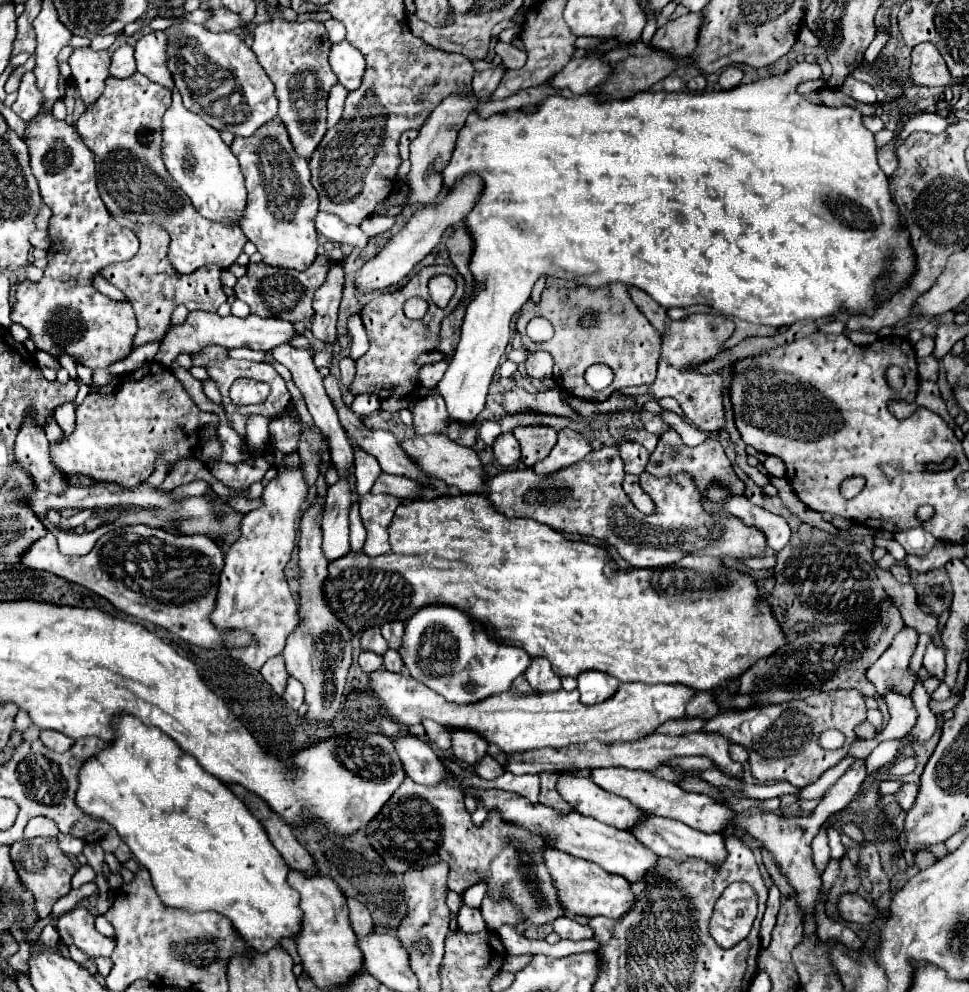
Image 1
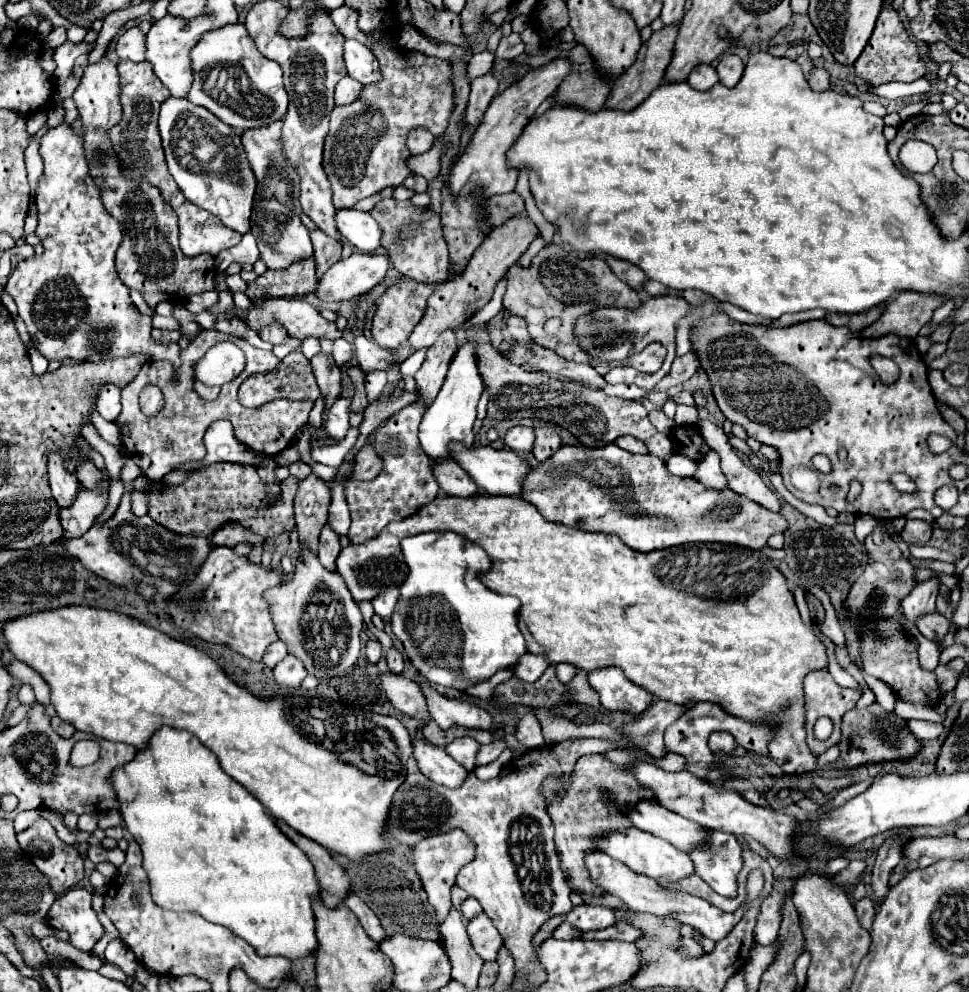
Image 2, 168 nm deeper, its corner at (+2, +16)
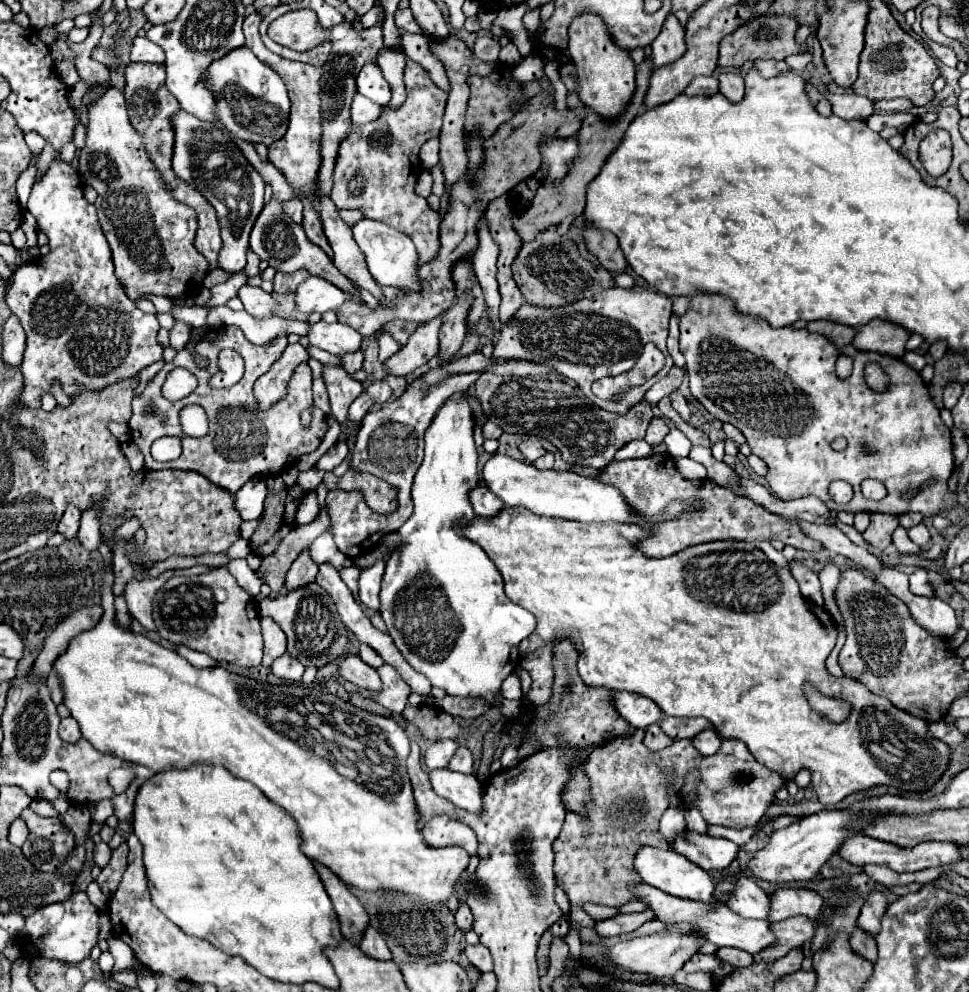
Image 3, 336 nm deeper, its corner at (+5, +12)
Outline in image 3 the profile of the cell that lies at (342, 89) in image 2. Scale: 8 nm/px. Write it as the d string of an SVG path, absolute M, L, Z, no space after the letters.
M359 92L353 96L353 102L351 102L351 120L355 124L365 124L369 120L375 120L379 114L381 114L381 106L373 104L369 98L361 96Z

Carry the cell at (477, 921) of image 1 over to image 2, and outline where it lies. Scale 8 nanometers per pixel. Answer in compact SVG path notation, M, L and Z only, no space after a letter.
M480 914L474 920L470 920L466 924L466 930L468 930L468 938L472 942L472 948L484 962L492 962L498 958L502 938L494 930L494 926L486 914Z

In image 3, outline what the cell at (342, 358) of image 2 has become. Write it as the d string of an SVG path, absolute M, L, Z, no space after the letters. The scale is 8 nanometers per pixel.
M347 352L341 356L341 364L349 374L355 374L357 370L361 370L361 362L363 362L361 352Z

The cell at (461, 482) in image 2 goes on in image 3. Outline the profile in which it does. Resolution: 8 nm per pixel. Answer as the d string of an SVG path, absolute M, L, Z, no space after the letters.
M481 482L469 490L469 502L477 516L493 516L503 510L503 502L493 496L493 492L489 492Z

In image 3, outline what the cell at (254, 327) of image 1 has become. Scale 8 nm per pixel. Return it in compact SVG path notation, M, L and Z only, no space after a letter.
M323 320L319 322L307 322L309 332L307 340L311 346L317 346L321 350L327 350L331 354L345 354L345 352L357 352L361 346L361 334L357 334L353 328L345 324L327 324Z

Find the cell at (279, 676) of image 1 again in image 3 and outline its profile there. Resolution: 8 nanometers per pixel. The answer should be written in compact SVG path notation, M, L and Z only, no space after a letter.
M261 618L261 628L263 628L263 640L265 640L265 648L263 648L263 666L269 668L273 664L275 658L279 658L281 654L285 654L285 634L281 632L281 628L277 624L273 624L273 620Z

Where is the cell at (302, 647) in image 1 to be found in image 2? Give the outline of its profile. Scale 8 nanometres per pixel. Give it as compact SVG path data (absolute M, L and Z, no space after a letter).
M302 550L294 576L276 588L270 588L264 594L264 600L268 600L278 638L288 646L288 654L304 662L310 674L334 674L338 668L352 668L358 660L360 630L364 626L360 608L352 600L342 576L328 572L312 552Z

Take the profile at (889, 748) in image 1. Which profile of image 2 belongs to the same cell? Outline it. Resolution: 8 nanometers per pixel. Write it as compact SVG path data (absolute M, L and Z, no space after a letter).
M910 720L908 722L910 730L916 734L916 738L920 740L932 740L932 738L938 738L944 730L942 724L934 724L934 722L922 722L922 720Z

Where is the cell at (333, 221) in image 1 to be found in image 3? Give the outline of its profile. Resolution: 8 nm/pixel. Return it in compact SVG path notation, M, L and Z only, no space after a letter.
M369 218L359 220L351 228L351 232L353 232L357 246L365 254L365 262L367 262L371 276L379 284L401 288L401 290L419 290L419 282L415 278L415 274L417 274L417 254L415 254L415 248L413 248L413 242L409 240L409 236L389 228L383 222L369 220Z

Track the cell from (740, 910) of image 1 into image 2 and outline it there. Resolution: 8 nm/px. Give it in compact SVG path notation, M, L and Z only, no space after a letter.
M592 852L592 854L588 854L586 856L586 866L590 870L590 880L594 884L600 884L608 894L614 894L620 900L624 900L634 912L646 912L646 914L654 914L654 916L670 916L670 918L674 918L674 920L678 920L682 924L688 924L688 926L700 930L706 938L714 940L714 942L718 942L724 936L728 936L728 932L734 928L734 924L740 922L745 909L759 896L760 888L764 884L763 874L760 874L760 870L752 870L746 885L746 904L740 906L734 914L726 914L726 912L722 912L720 908L716 908L714 904L710 904L704 898L698 898L698 896L692 896L692 894L686 894L686 892L680 892L680 890L664 888L656 880L632 872L628 866L612 860L604 852Z

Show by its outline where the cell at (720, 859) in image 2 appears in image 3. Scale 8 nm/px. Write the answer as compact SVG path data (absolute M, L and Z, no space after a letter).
M737 858L723 872L711 872L715 886L721 882L723 874L733 878L733 890L725 894L725 904L743 918L765 918L769 912L769 896L741 872Z

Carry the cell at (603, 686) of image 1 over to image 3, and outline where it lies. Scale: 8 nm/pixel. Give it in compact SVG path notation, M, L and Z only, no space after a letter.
M613 692L613 706L617 714L627 720L633 728L647 728L649 724L663 718L663 712L653 700L641 696L641 694L629 694L629 692Z

